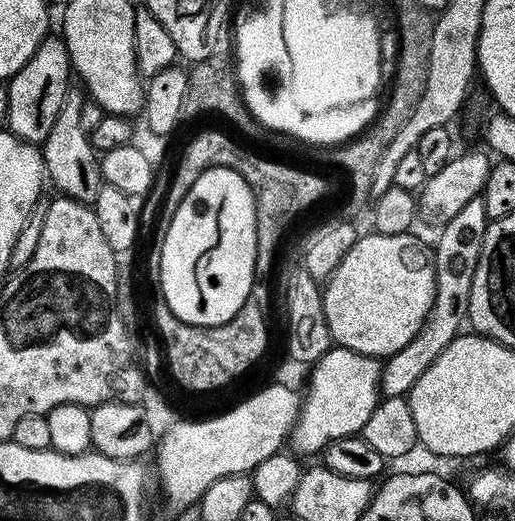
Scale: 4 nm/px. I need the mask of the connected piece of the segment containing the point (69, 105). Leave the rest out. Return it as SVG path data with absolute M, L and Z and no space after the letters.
M76 91L67 93L58 118L55 119L50 134L43 142L43 156L48 184L50 186L53 184L58 194L82 201L85 205L92 205L99 195L103 182L99 154L89 142L89 134L83 131L83 127L79 127L82 104L83 97Z

